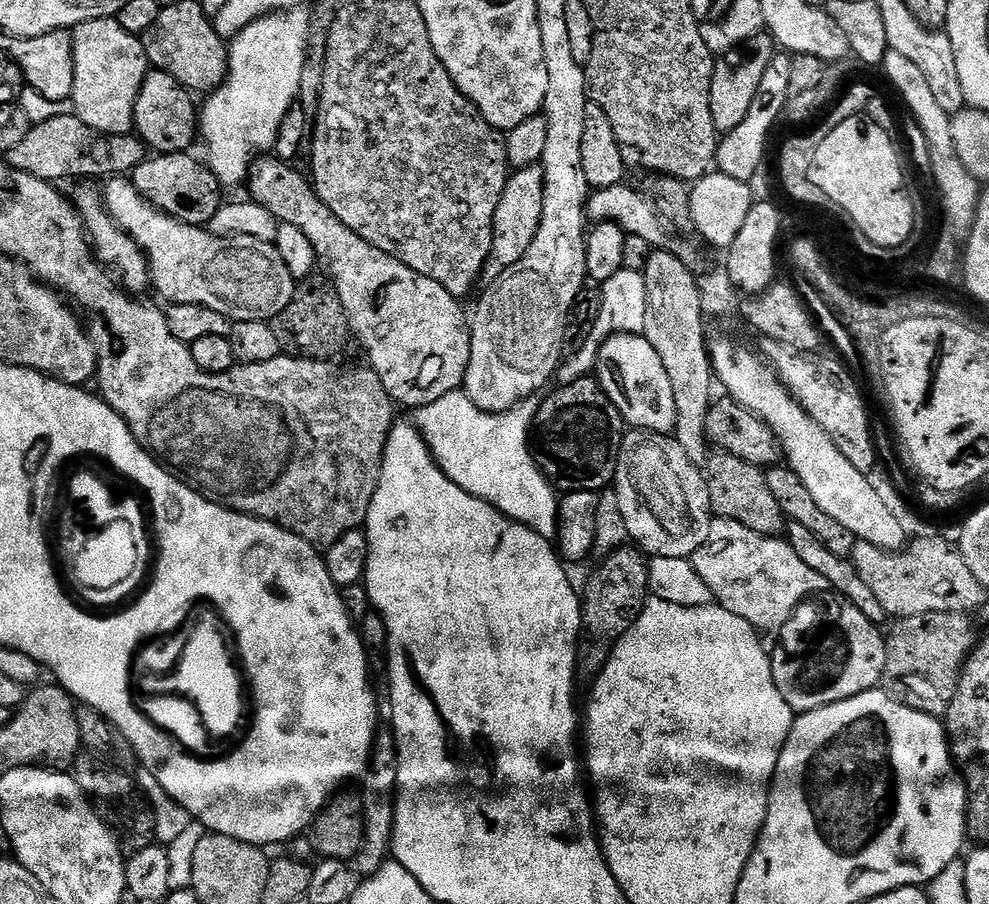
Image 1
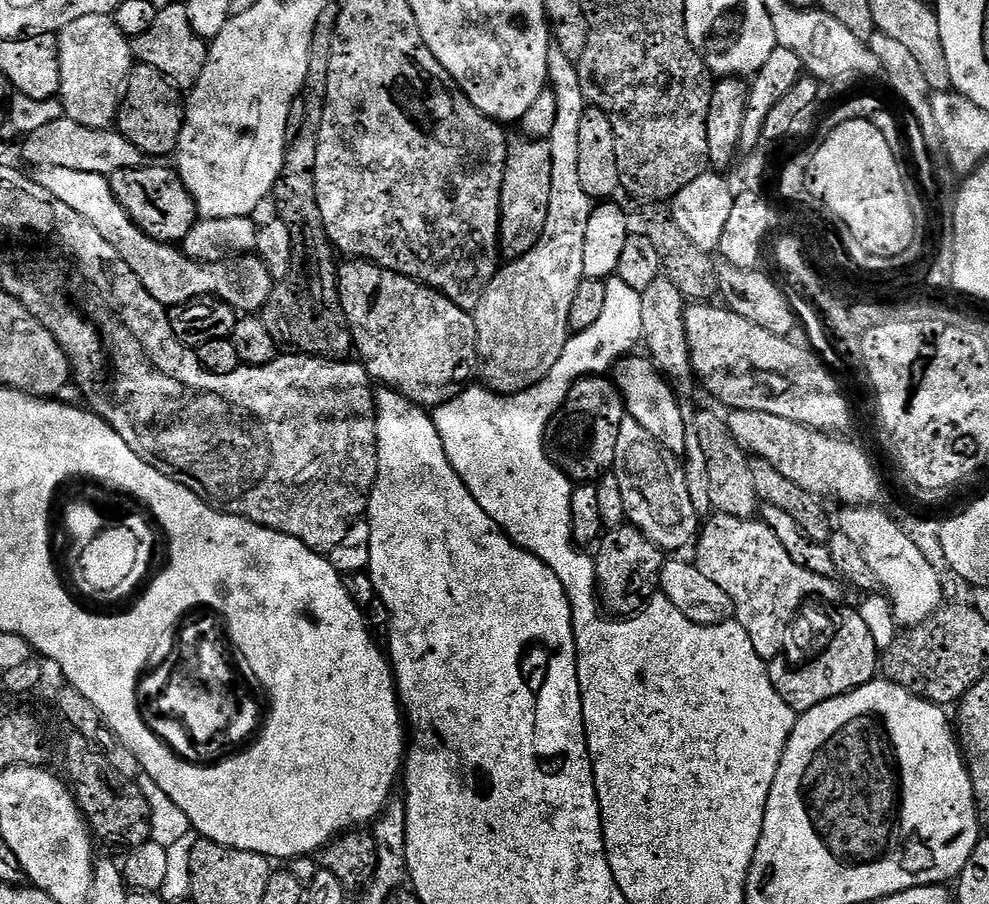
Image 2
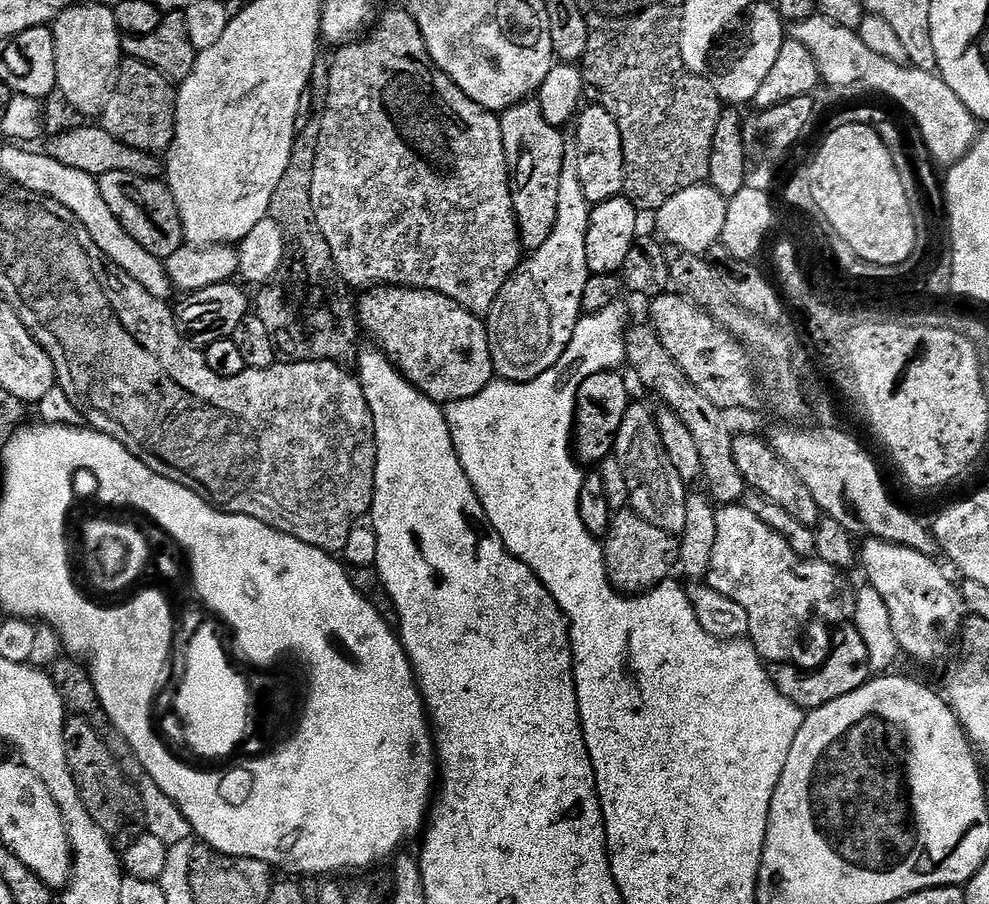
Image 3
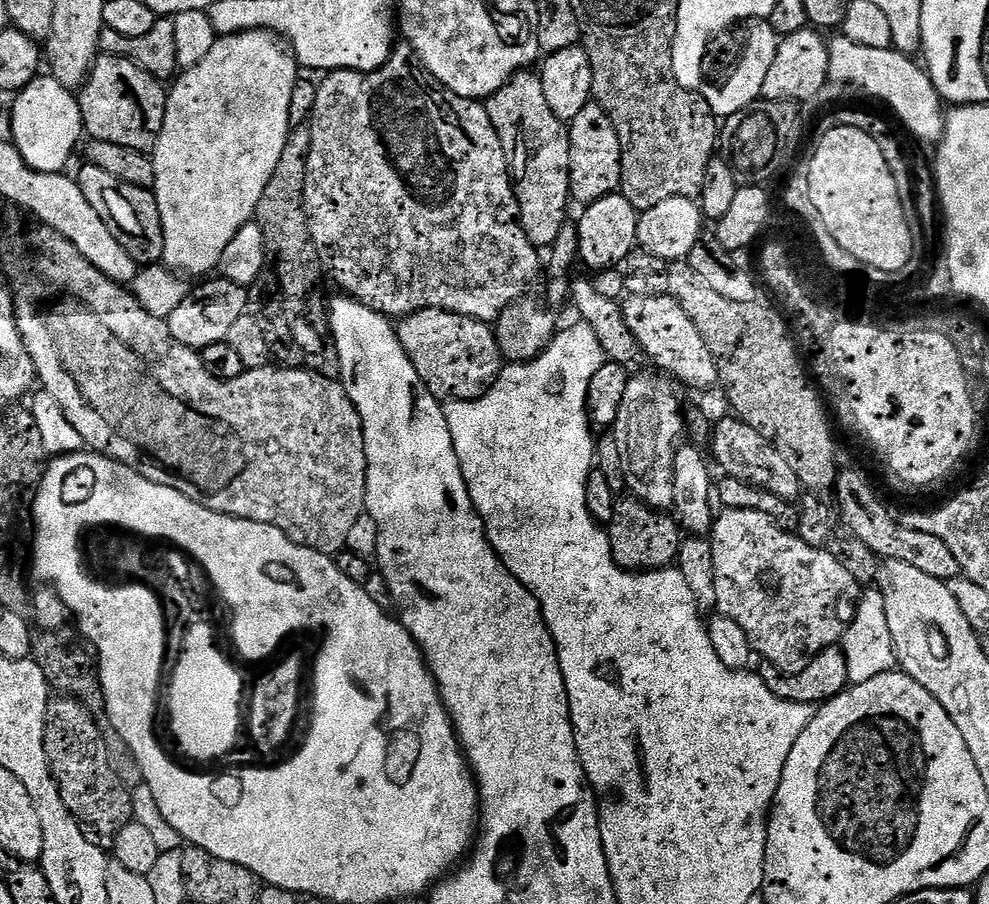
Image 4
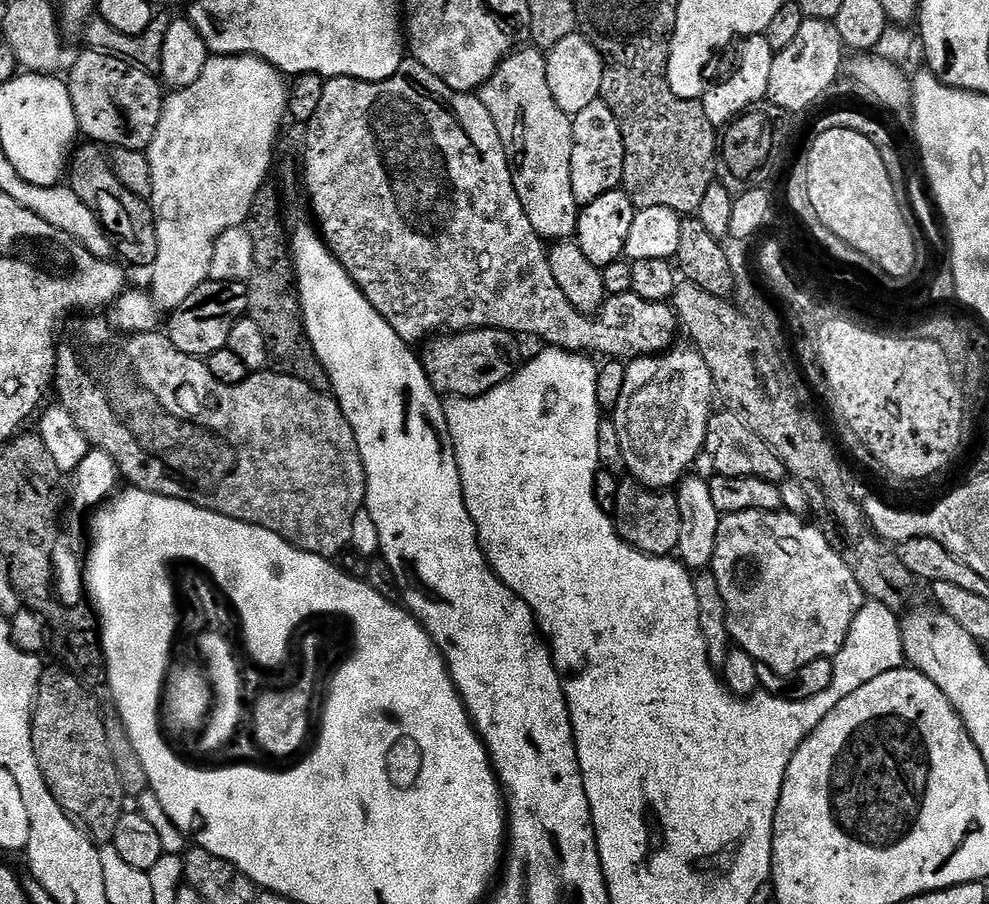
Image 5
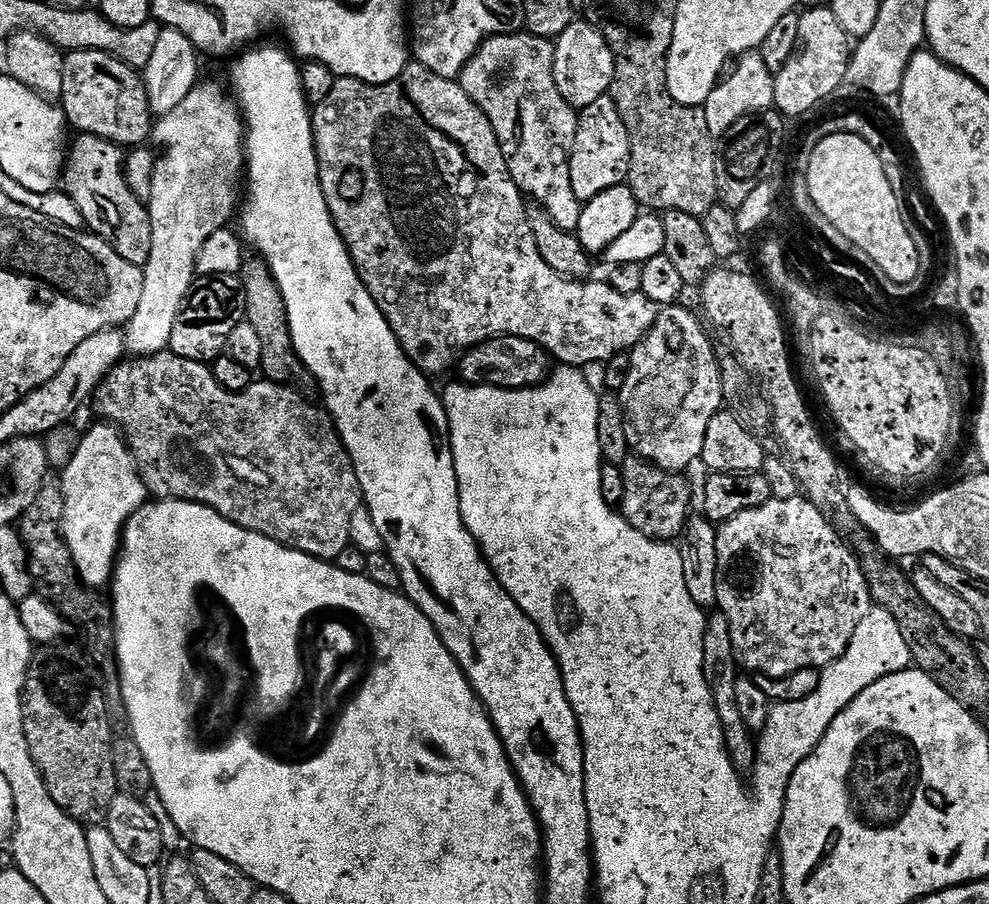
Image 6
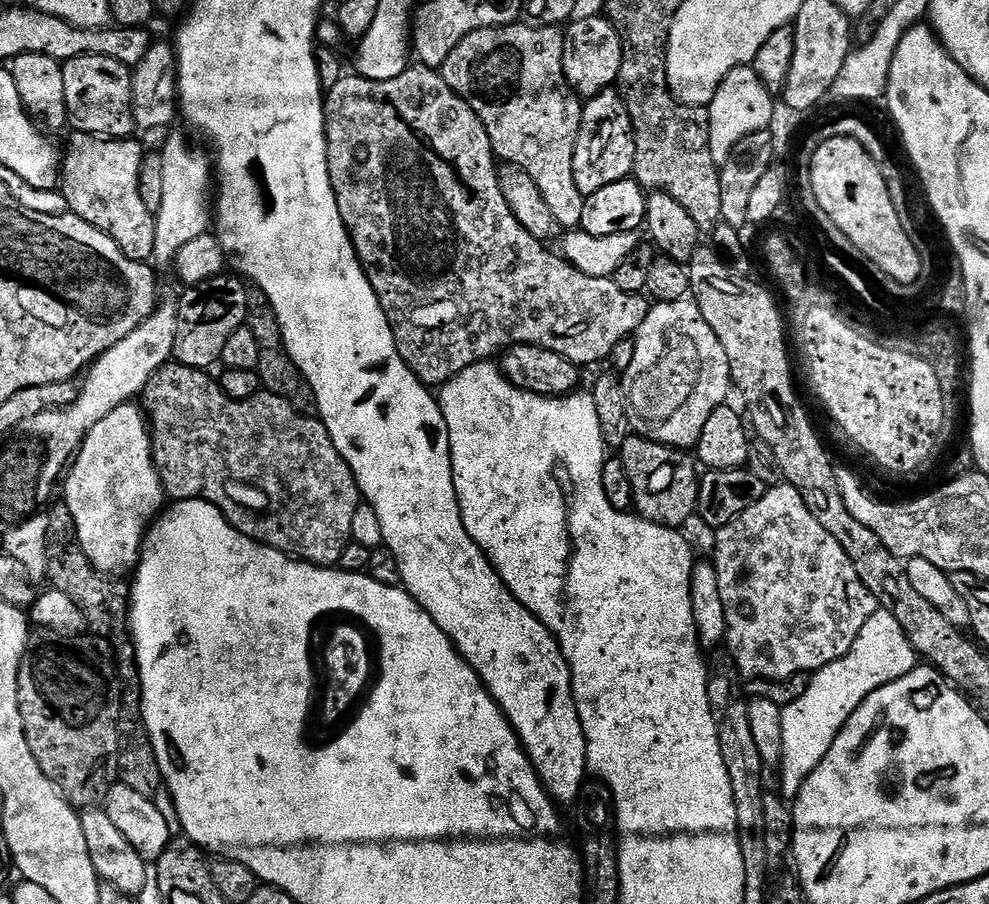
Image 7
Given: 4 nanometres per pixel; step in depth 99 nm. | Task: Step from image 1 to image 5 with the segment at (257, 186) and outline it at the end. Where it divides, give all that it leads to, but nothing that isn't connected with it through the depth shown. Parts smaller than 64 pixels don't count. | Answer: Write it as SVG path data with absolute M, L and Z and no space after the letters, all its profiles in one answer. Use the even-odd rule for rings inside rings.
M472 328L468 332L449 332L440 334L431 341L432 348L422 352L422 363L430 382L436 391L449 396L481 396L494 390L502 382L506 382L520 367L522 355L516 345L517 337L511 332L503 332L501 328Z

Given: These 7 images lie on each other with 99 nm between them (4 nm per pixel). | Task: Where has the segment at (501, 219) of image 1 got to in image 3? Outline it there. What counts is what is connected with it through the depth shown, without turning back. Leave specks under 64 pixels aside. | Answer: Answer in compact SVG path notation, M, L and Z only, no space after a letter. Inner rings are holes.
M535 99L521 100L519 104L510 106L506 111L499 113L500 129L502 130L502 142L506 150L506 162L508 163L508 182L512 186L512 201L514 202L514 214L516 215L516 229L520 232L520 243L525 249L531 250L542 246L546 238L556 225L558 218L558 182L562 178L564 161L564 132L561 129L550 126L546 118L542 118L542 110Z

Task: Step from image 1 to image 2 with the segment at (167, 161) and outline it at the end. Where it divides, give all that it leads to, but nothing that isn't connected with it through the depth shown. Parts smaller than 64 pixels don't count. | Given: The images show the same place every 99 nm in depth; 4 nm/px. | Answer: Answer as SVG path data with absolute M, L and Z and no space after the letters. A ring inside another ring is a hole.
M171 167L168 168L131 168L118 170L108 177L108 184L118 203L126 210L126 214L150 238L163 244L175 245L190 234L190 230L198 223L198 213L194 198L180 181L180 175Z

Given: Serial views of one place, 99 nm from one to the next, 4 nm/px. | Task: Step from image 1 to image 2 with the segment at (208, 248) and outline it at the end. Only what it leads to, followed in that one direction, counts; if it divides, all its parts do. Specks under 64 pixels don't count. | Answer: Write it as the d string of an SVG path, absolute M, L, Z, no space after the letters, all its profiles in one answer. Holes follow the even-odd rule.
M39 169L40 185L58 202L66 202L74 214L82 214L98 234L102 234L118 250L118 254L130 266L142 286L157 302L165 306L183 306L201 298L215 298L226 302L240 314L256 314L270 298L274 283L266 266L255 254L241 254L235 258L224 258L214 264L201 264L184 255L179 247L163 244L150 238L126 214L126 210L114 198L108 177L98 174L82 174L82 170Z

